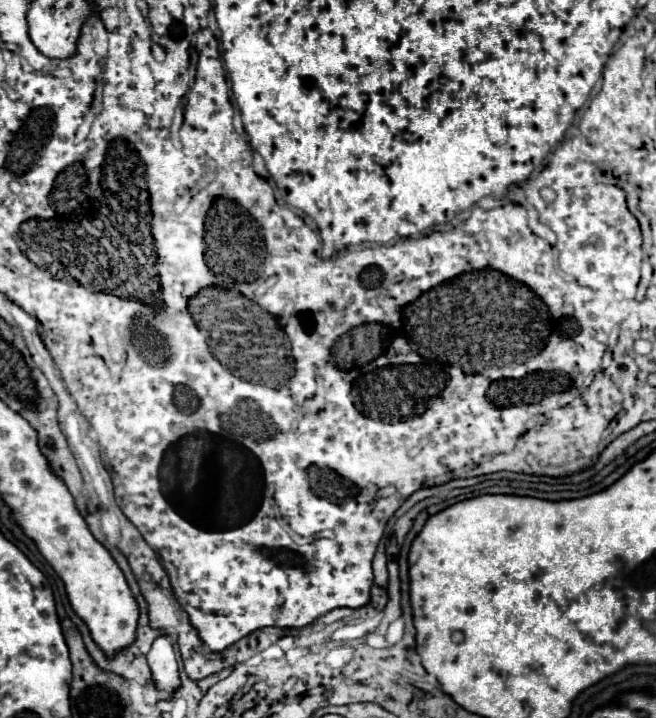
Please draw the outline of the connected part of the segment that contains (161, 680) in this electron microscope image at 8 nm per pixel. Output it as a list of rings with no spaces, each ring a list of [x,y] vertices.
[[[166,636],[154,640],[154,648],[150,650],[150,670],[156,686],[166,692],[166,698],[172,698],[174,690],[180,686],[180,676],[172,644]]]

